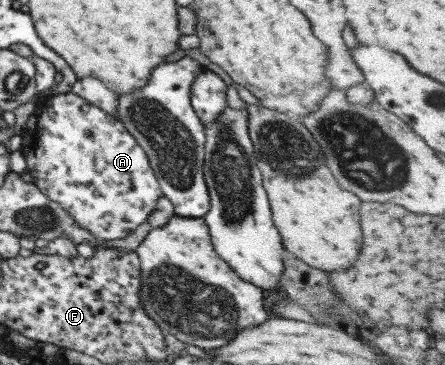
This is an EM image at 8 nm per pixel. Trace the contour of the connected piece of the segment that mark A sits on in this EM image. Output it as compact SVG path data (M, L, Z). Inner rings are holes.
M71 91L61 94L45 94L40 97L35 110L29 114L20 136L19 152L25 161L25 172L41 194L61 205L75 220L79 228L87 230L97 240L125 238L143 222L155 208L160 198L156 176L148 163L143 149L125 130L115 116L89 104Z

